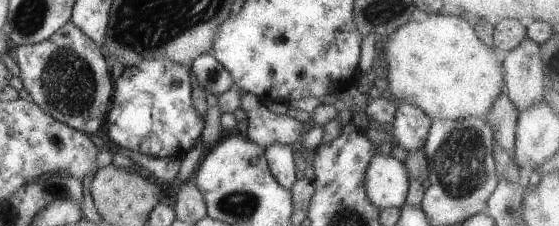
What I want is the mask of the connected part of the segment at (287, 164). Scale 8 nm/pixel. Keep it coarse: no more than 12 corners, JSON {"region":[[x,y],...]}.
{"region":[[273,142],[264,155],[273,180],[290,190],[295,182],[291,146]]}

